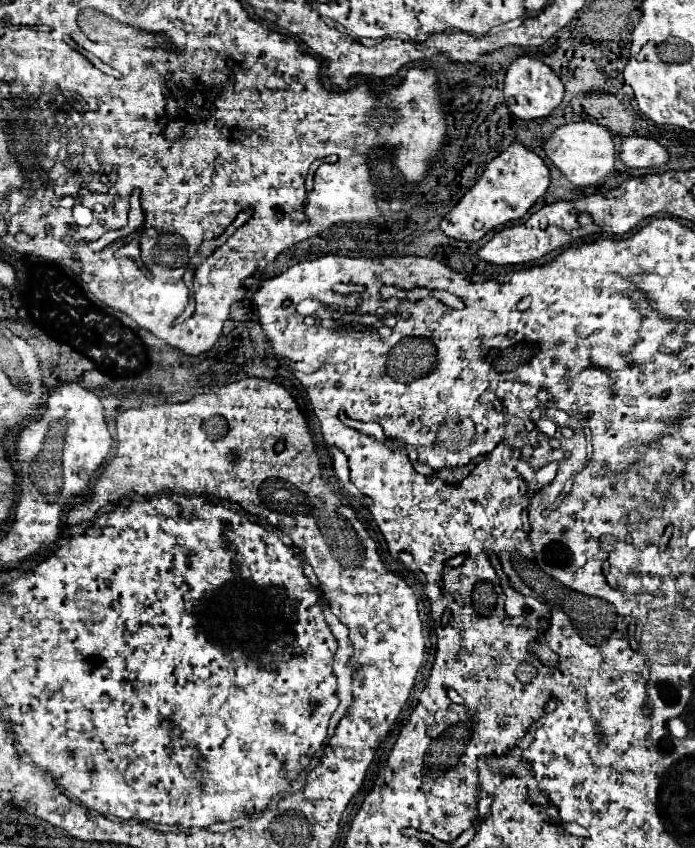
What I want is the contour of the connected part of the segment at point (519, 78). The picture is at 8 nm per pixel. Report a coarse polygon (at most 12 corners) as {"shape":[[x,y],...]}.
{"shape":[[521,55],[503,93],[519,119],[547,117],[563,101],[559,75]]}

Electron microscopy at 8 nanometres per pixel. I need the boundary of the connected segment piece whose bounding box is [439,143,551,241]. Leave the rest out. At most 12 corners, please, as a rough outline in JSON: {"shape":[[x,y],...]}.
{"shape":[[509,145],[441,221],[459,241],[521,219],[551,173]]}

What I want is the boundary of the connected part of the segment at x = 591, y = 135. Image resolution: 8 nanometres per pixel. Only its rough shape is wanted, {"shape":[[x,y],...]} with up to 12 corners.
{"shape":[[567,123],[545,143],[551,163],[577,187],[615,169],[611,131]]}

